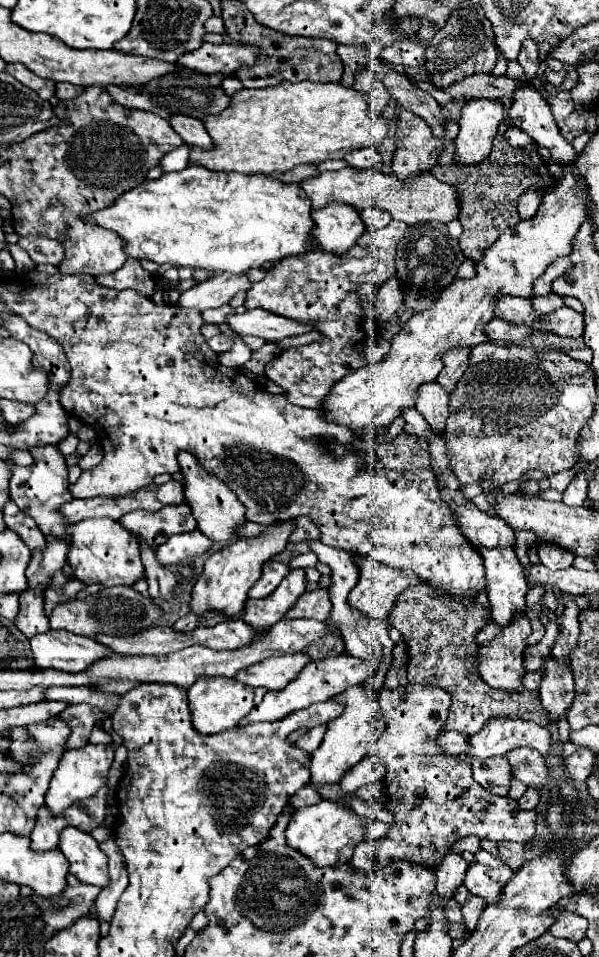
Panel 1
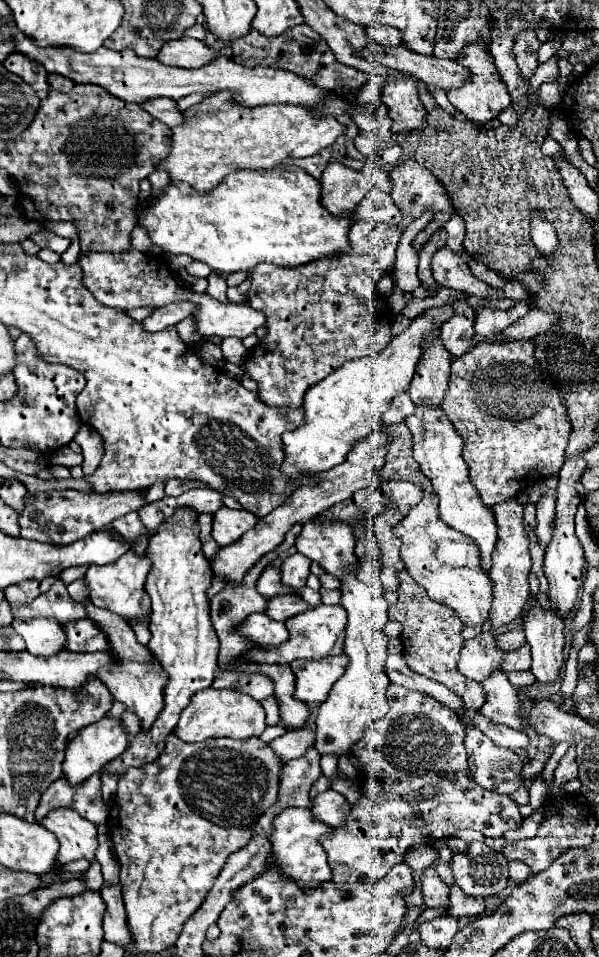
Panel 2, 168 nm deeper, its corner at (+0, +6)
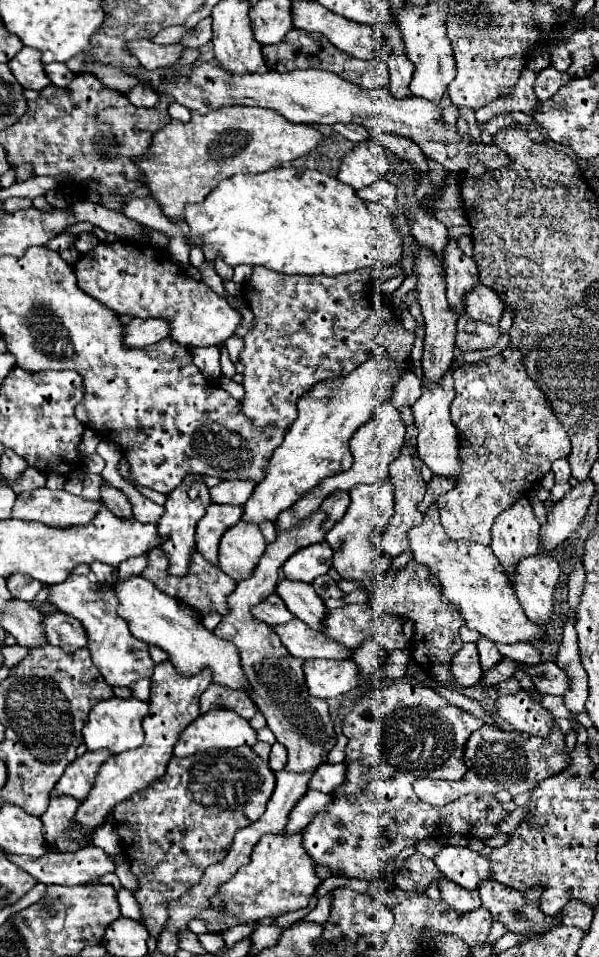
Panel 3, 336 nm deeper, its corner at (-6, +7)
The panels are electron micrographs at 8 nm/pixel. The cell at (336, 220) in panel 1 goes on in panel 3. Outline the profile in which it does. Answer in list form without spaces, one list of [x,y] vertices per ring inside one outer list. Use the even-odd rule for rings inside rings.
[[[365,140],[355,144],[355,148],[343,158],[337,178],[355,190],[371,186],[381,180],[389,170],[385,150],[375,140]]]

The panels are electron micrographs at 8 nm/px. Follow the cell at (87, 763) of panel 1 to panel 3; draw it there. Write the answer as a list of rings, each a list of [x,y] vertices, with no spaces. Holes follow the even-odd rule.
[[[111,698],[111,700],[103,700],[99,702],[85,726],[83,726],[83,740],[85,740],[85,746],[89,752],[93,750],[111,750],[113,754],[121,754],[125,750],[133,750],[137,746],[143,744],[143,728],[141,728],[141,720],[143,716],[147,714],[149,710],[149,704],[137,700],[137,698],[129,698],[129,700],[121,700],[121,698]]]

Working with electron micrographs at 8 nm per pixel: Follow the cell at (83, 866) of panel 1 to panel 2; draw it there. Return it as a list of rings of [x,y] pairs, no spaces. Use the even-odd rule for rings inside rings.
[[[59,807],[49,811],[49,815],[45,815],[41,819],[41,825],[55,833],[57,841],[59,841],[59,851],[57,851],[57,861],[59,863],[69,863],[69,861],[77,861],[77,859],[87,859],[93,861],[95,859],[95,851],[99,847],[97,843],[97,827],[83,819],[77,811],[69,809],[69,807]]]

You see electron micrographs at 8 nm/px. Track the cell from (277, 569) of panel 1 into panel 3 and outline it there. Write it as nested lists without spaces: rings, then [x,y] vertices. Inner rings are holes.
[[[285,578],[277,584],[275,594],[279,594],[283,598],[287,608],[299,620],[303,620],[313,630],[321,630],[321,620],[323,620],[327,608],[323,606],[321,596],[317,596],[317,592],[313,590],[311,584],[295,582],[295,580]]]

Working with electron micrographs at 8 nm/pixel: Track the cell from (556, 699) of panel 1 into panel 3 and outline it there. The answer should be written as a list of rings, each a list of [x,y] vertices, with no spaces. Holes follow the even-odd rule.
[[[535,554],[517,564],[513,590],[529,620],[543,626],[545,632],[553,622],[555,590],[559,584],[559,564],[551,554]]]

